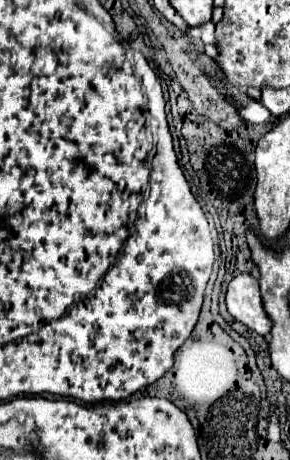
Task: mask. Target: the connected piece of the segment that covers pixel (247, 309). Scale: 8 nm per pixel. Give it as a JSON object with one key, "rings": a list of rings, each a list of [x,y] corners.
{"rings":[[[237,274],[229,282],[227,310],[235,320],[243,322],[261,336],[267,336],[273,328],[273,322],[263,312],[259,282],[251,274]]]}

